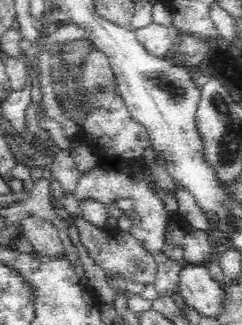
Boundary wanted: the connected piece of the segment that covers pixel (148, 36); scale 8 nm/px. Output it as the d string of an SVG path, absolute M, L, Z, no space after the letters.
M153 22L136 32L139 43L143 44L146 51L159 58L164 58L171 51L171 47L178 40L179 35L180 32L177 28L163 27L163 25Z

